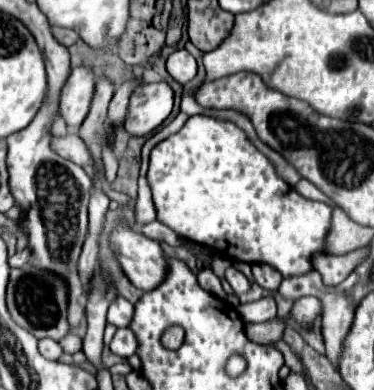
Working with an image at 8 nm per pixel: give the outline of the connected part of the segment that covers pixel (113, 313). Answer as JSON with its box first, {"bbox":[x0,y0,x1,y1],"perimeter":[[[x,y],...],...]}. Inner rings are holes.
{"bbox":[108,297,134,327],"perimeter":[[[118,297],[108,309],[108,323],[114,327],[128,327],[132,313],[134,313],[132,303],[128,303],[124,297]]]}

